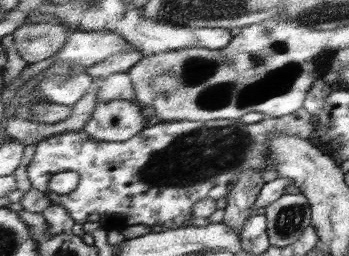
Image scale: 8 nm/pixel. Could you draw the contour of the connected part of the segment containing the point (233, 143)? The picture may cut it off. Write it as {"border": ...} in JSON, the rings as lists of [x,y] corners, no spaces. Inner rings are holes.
{"border":[[[300,109],[296,114],[284,117],[267,117],[259,123],[244,125],[240,120],[213,120],[196,122],[173,120],[160,122],[147,127],[141,134],[128,142],[117,143],[91,139],[86,132],[67,132],[56,135],[38,143],[34,158],[28,167],[28,178],[32,188],[49,197],[50,203],[61,205],[68,210],[76,223],[99,221],[107,229],[125,232],[129,226],[162,225],[168,229],[180,229],[192,226],[188,220],[192,215],[192,206],[200,199],[219,199],[232,191],[238,175],[248,169],[265,170],[265,142],[275,135],[299,136],[301,139],[312,140],[315,124],[313,116]],[[64,171],[74,171],[80,177],[76,189],[69,195],[58,195],[50,191],[50,179]]]}

